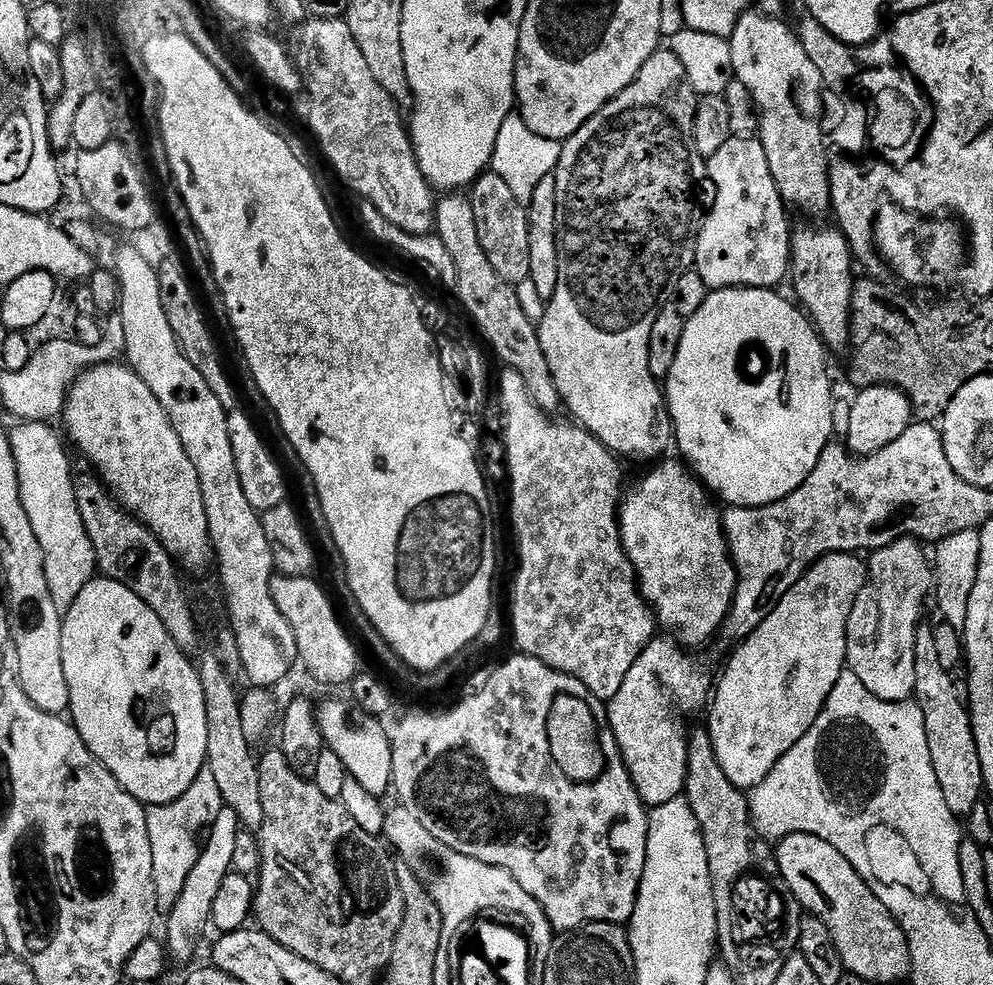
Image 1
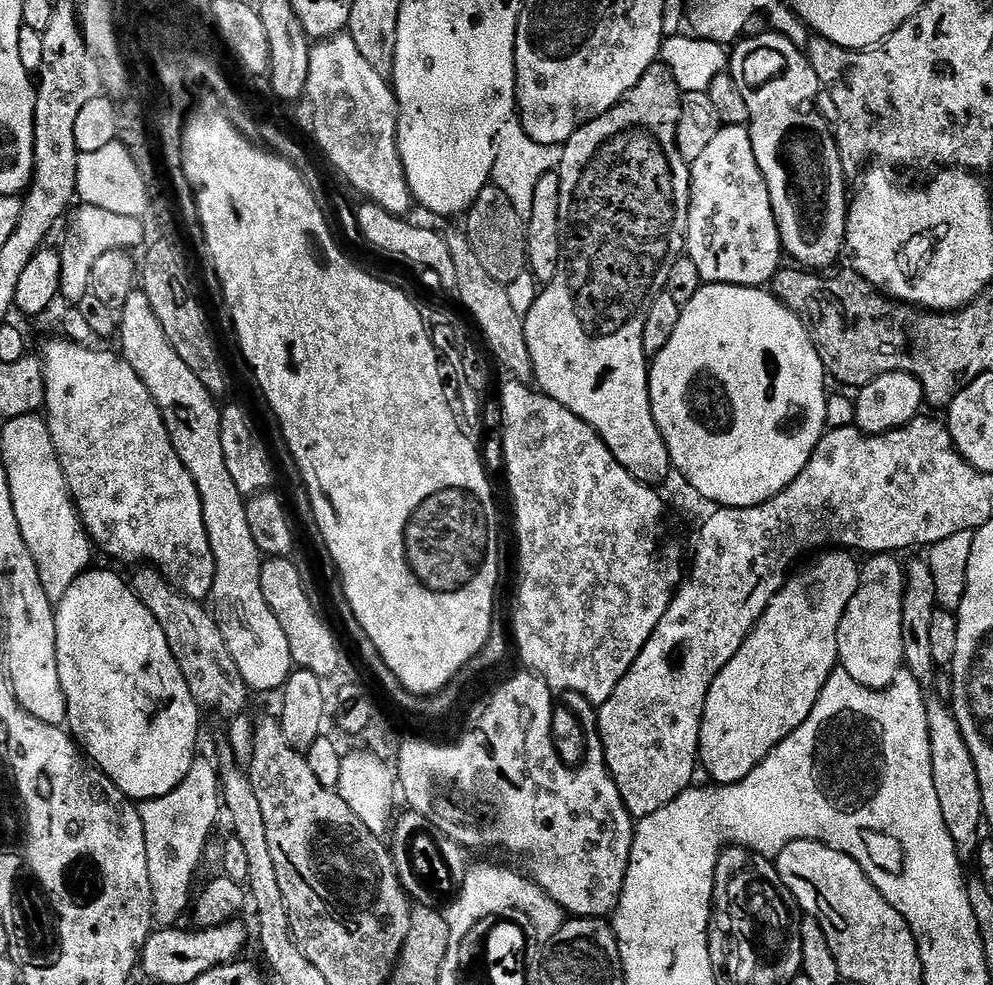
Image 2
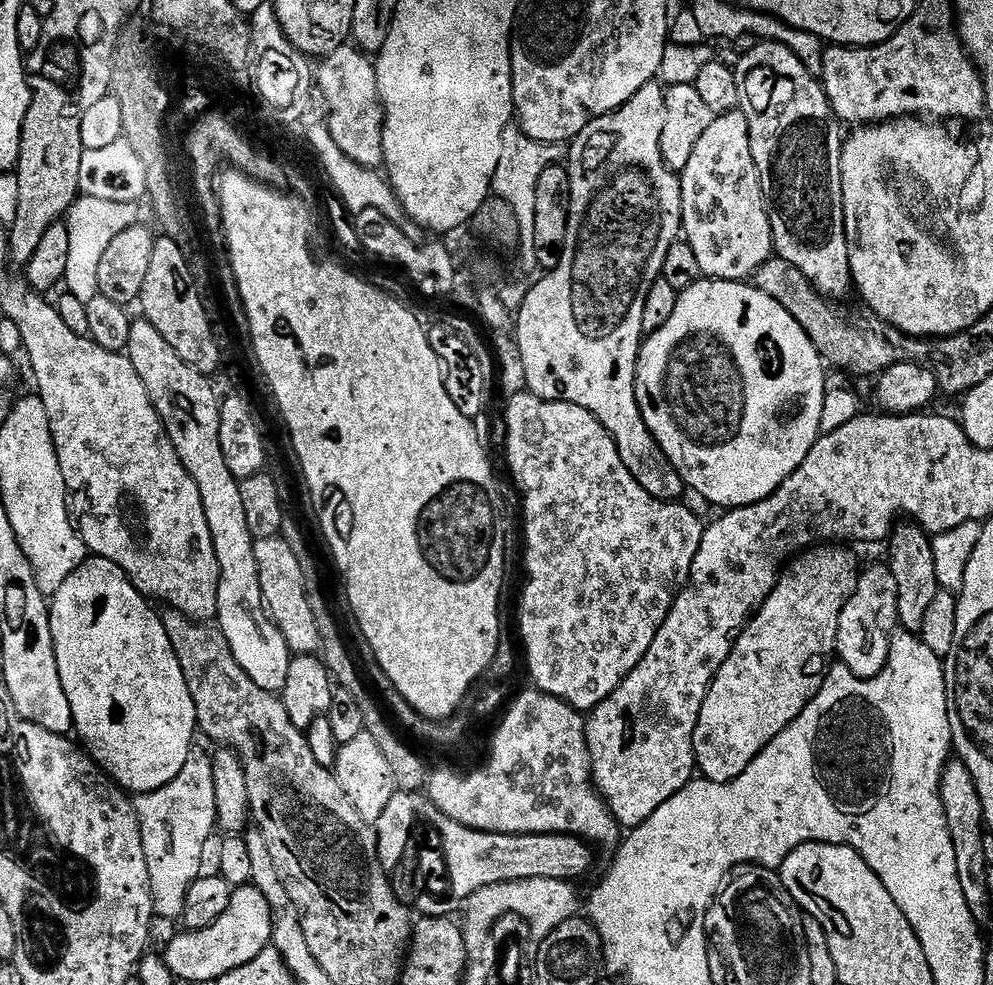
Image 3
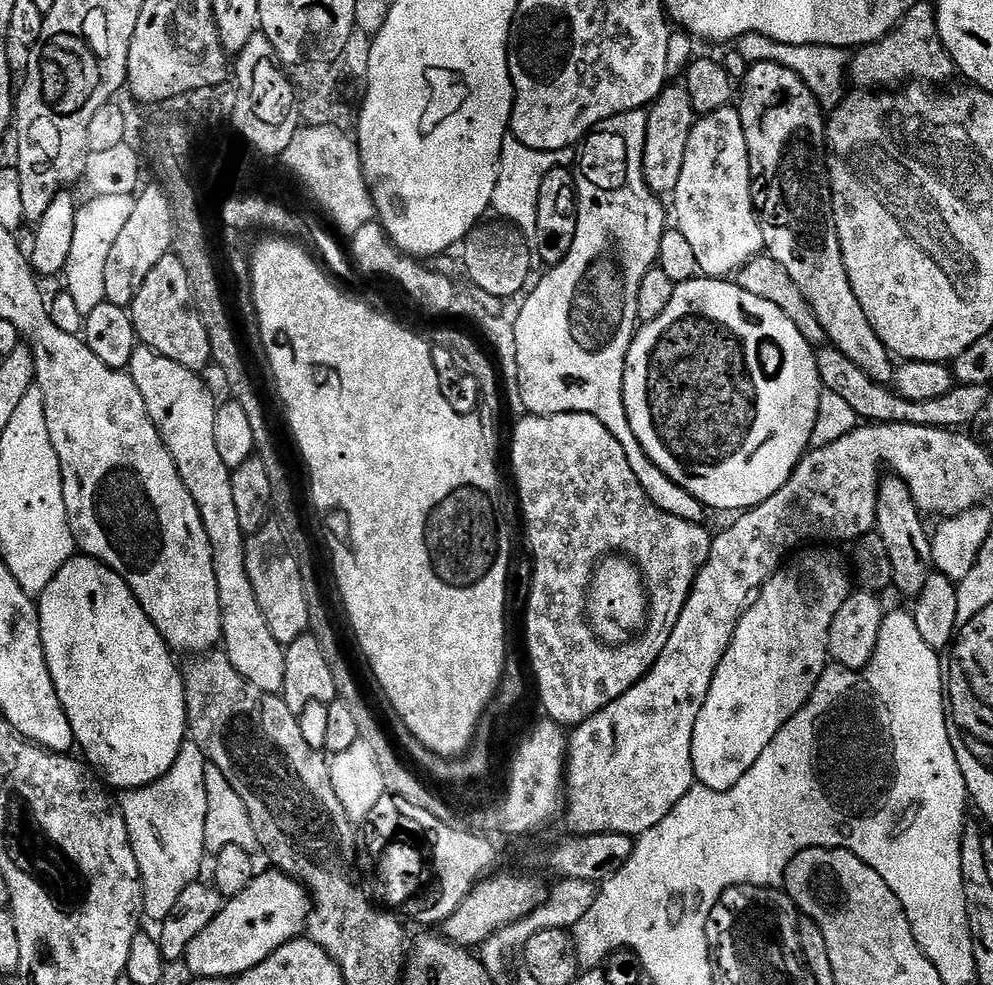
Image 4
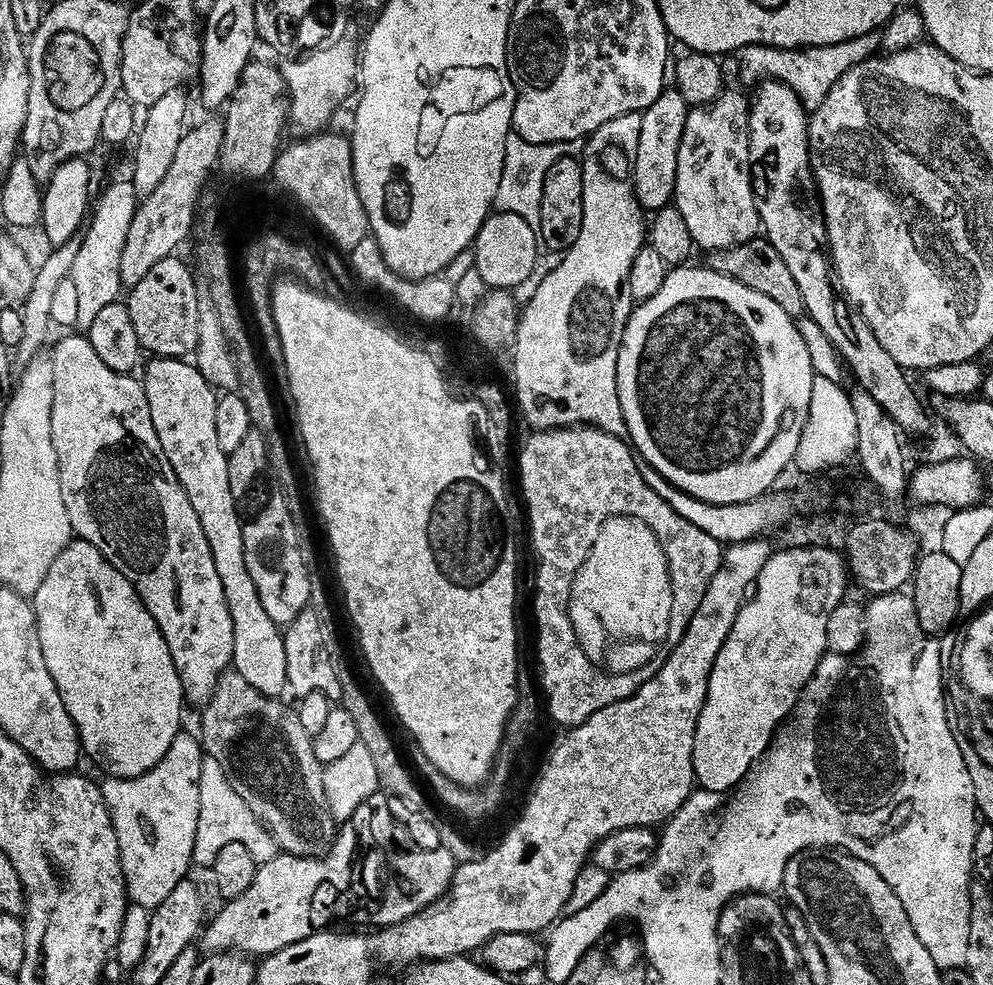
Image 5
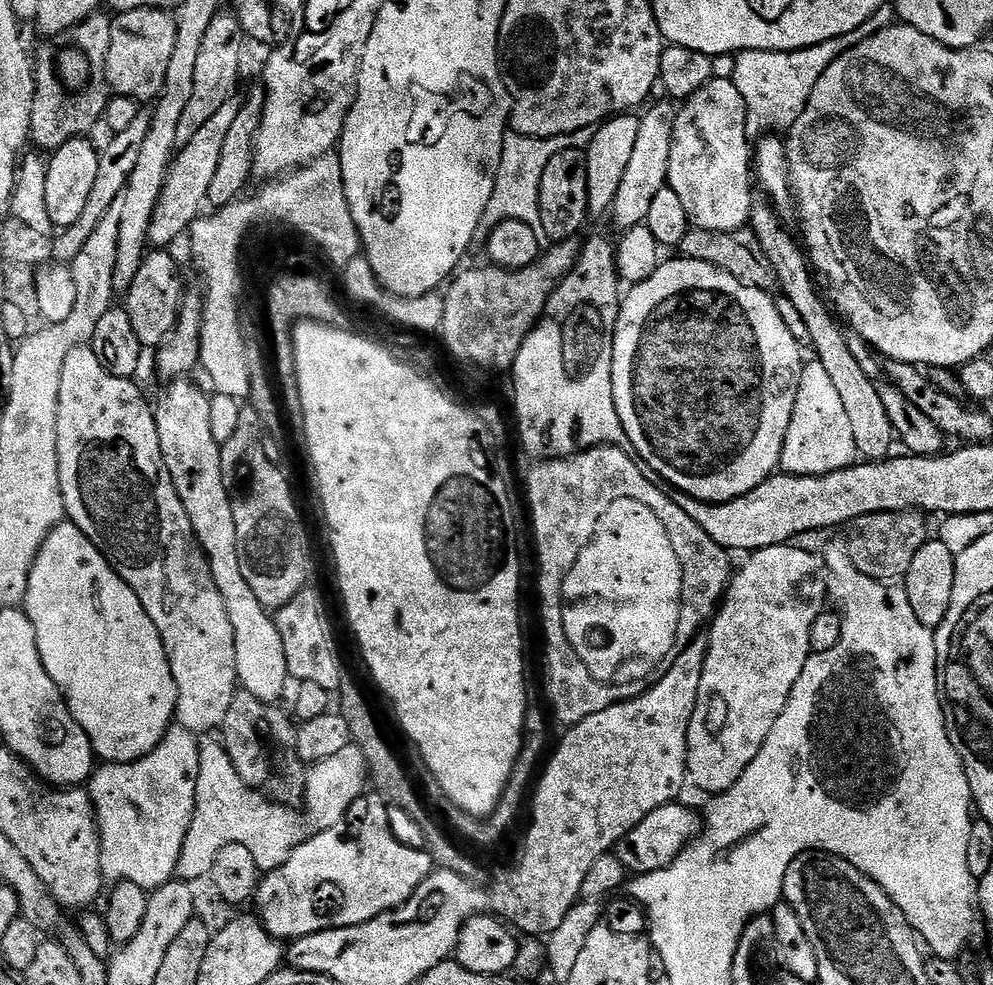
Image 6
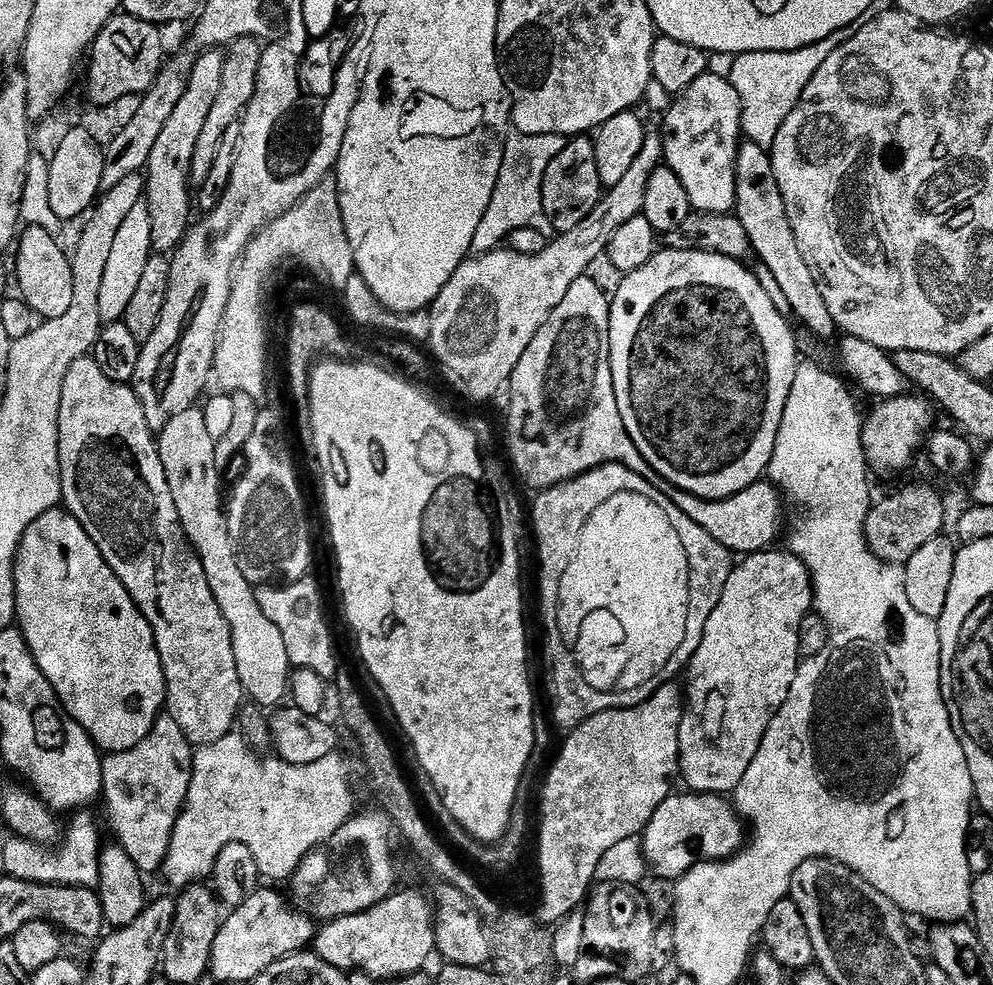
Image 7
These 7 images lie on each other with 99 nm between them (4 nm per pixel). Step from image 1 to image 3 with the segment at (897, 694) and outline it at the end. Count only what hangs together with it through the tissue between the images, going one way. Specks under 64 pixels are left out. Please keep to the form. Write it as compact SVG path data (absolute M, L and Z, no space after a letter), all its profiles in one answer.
M887 563L865 567L854 594L846 602L838 622L836 656L858 678L869 680L883 670L890 654L890 640L898 628L898 585Z

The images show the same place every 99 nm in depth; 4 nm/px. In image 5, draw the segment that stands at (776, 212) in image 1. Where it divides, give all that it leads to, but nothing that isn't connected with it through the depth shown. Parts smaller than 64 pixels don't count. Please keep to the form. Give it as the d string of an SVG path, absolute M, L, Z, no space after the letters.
M725 90L721 92L718 99L709 104L703 104L701 108L692 108L688 114L686 130L682 134L682 146L678 150L678 182L676 183L676 195L674 206L686 218L686 226L690 229L690 238L697 249L704 248L705 253L721 252L727 248L733 248L739 244L745 244L757 239L761 235L762 225L760 215L756 209L756 195L752 189L752 167L750 166L750 138L748 137L748 113L750 111L750 100L740 93L740 90Z

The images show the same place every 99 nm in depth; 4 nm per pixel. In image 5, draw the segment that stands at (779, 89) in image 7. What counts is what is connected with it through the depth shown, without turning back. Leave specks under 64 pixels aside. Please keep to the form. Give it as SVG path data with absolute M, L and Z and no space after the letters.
M871 32L862 38L854 38L850 42L838 42L821 48L768 48L765 44L755 44L739 53L741 64L740 79L744 84L759 85L765 80L776 80L785 84L798 96L804 111L811 114L817 112L826 102L830 90L838 86L838 78L846 74L854 66L866 62L877 55L882 48L880 32Z

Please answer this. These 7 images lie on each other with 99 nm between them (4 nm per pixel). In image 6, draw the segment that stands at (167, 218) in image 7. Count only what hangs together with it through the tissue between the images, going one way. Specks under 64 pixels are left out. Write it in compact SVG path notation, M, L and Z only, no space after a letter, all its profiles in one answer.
M221 10L210 22L210 30L206 30L206 38L202 38L202 50L198 50L198 63L194 69L194 91L186 110L182 110L182 119L178 121L176 143L183 146L222 110L224 103L237 95L236 83L240 80L240 55L244 52L246 33L240 20L228 10Z

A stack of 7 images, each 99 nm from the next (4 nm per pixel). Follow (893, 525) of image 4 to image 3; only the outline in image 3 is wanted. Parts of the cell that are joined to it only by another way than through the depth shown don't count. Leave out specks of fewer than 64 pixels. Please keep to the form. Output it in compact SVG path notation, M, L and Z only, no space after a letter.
M900 522L892 529L887 545L894 583L898 585L898 624L905 632L919 634L926 618L926 609L940 591L941 586L934 574L934 550L932 536L911 522Z

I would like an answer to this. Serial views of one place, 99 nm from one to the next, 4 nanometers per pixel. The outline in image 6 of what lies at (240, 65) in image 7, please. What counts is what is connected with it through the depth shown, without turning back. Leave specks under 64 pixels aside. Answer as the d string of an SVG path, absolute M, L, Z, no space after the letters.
M233 98L224 103L222 110L190 138L188 144L183 145L175 155L168 172L168 181L164 183L162 194L158 198L158 206L154 210L154 218L150 222L148 242L153 249L164 250L172 244L180 235L187 233L192 224L201 215L202 209L208 204L210 194L210 182L218 171L218 161L222 158L222 146L226 142L226 134L230 131L230 125L234 118L238 118L238 110L241 101Z

